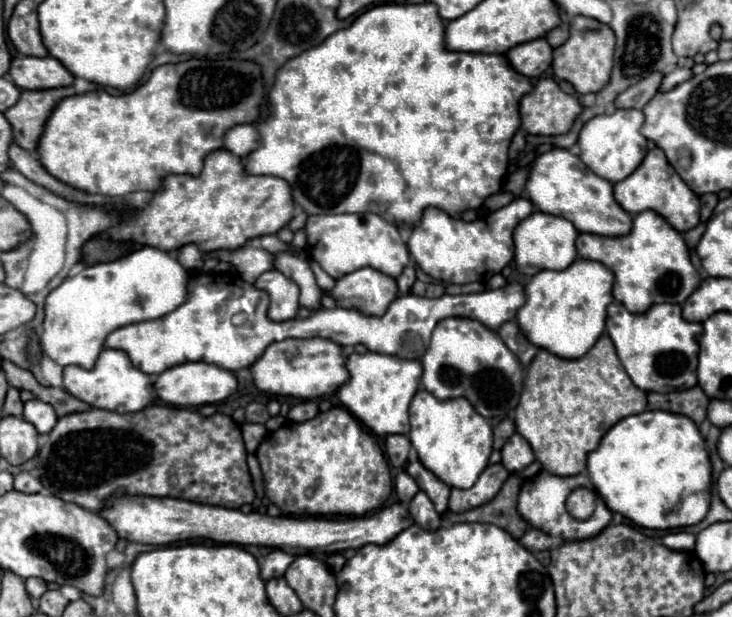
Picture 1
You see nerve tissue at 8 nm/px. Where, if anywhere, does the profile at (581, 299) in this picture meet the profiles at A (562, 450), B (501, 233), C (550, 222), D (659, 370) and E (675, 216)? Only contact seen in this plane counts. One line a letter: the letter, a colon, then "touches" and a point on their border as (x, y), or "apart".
A: touches (569, 358)
B: apart
C: touches (553, 269)
D: touches (606, 316)
E: apart

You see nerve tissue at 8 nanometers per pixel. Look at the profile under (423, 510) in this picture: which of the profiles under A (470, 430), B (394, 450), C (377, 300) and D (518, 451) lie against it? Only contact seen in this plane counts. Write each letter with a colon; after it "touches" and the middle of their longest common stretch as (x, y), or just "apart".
A: apart
B: apart
C: apart
D: apart

